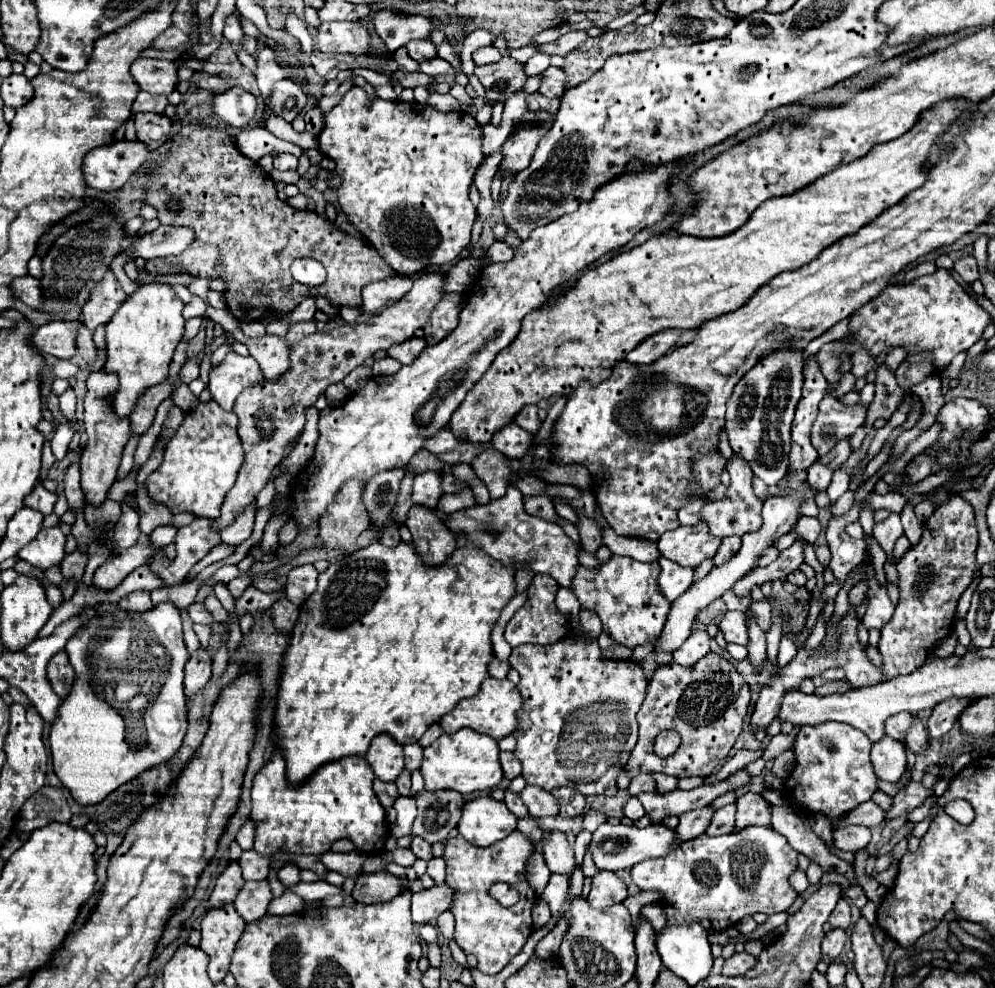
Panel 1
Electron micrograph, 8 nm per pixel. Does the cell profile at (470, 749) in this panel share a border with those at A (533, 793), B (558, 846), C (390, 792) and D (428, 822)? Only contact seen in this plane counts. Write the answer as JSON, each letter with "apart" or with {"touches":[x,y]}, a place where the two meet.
{"A":"apart","B":"apart","C":"apart","D":{"touches":[443,789]}}

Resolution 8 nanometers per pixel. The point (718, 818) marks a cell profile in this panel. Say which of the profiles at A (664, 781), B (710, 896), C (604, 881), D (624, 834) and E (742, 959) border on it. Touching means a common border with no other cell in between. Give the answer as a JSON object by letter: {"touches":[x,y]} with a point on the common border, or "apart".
{"A":"apart","B":{"touches":[719,834]},"C":"apart","D":"apart","E":"apart"}

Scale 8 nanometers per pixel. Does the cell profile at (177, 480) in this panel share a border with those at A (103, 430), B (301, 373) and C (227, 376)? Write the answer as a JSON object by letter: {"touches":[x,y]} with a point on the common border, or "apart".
{"A":"apart","B":{"touches":[240,465]},"C":{"touches":[220,405]}}

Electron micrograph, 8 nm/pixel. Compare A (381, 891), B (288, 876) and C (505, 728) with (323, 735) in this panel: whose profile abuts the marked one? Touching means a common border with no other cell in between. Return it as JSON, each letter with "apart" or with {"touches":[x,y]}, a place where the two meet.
{"A":"apart","B":"apart","C":{"touches":[463,698]}}

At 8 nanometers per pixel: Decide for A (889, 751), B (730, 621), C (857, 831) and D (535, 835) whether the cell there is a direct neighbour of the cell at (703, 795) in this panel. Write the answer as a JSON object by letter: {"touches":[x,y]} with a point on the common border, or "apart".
{"A":"apart","B":"apart","C":"apart","D":"apart"}

